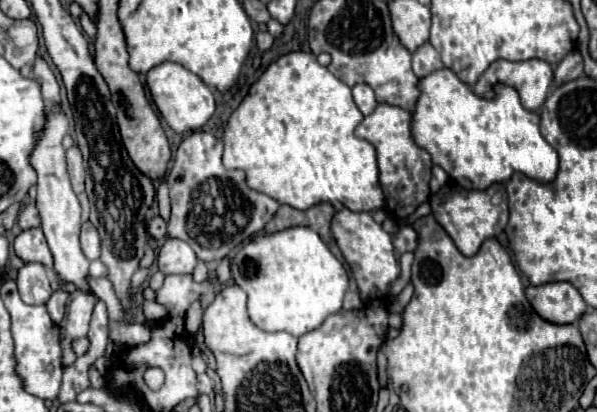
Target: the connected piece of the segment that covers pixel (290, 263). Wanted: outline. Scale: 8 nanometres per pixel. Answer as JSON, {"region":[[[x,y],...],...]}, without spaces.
{"region":[[[305,226],[287,228],[281,232],[253,238],[231,260],[231,276],[235,284],[247,292],[247,308],[251,322],[265,332],[289,332],[291,336],[303,336],[305,332],[319,328],[329,316],[341,312],[343,296],[349,288],[349,276],[341,260],[331,254],[331,250],[325,246],[325,241],[321,240],[315,230]]]}

